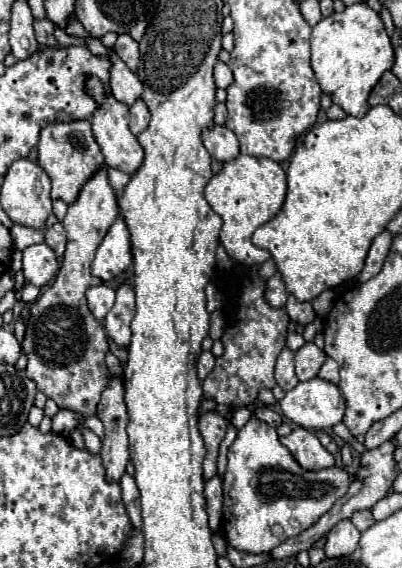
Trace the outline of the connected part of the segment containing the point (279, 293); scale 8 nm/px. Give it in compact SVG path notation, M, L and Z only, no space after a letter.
M275 274L267 280L265 284L265 300L269 302L271 308L283 308L287 302L287 290L285 284L281 282L281 276Z

